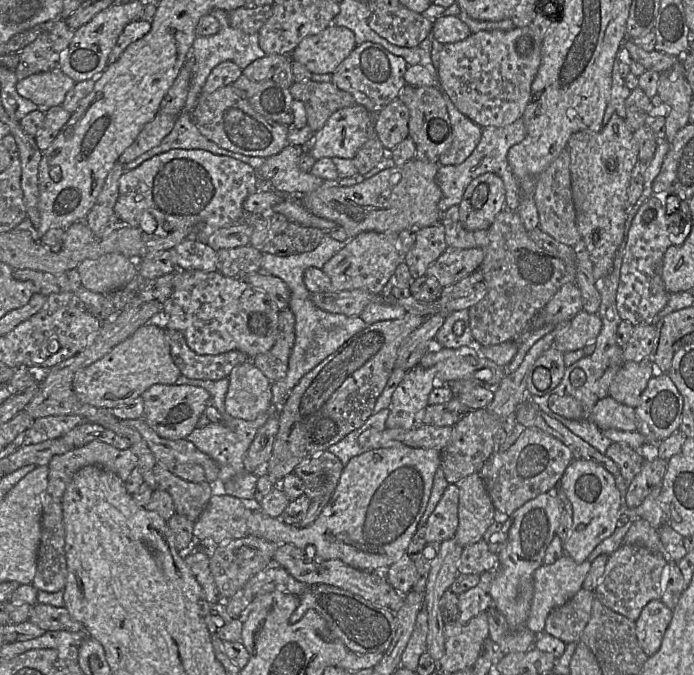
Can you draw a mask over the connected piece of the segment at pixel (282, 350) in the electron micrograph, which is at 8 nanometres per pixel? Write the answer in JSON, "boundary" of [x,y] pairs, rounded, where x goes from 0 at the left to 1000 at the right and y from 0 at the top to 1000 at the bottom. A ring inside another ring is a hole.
{"boundary":[[[418,455],[401,465],[401,501],[393,514],[380,524],[362,532],[390,569],[408,561],[415,550],[416,529],[425,508],[425,468]]]}

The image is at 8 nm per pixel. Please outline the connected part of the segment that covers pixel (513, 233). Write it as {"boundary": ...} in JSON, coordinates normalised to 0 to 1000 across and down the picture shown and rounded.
{"boundary":[[[654,304],[637,317],[635,330],[646,366],[692,367],[697,373],[689,400],[696,406],[702,436],[674,456],[676,481],[687,513],[712,513],[742,504],[810,422],[829,419],[830,394],[816,394],[811,385],[775,364],[762,351],[745,311],[726,308],[705,338],[676,342],[664,332],[661,304]]]}

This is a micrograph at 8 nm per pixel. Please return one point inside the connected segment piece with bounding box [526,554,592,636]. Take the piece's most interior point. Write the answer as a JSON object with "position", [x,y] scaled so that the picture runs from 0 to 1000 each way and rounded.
{"position":[800,865]}

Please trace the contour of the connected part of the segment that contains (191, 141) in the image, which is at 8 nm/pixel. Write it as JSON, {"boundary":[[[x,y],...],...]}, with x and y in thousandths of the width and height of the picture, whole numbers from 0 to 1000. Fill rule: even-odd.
{"boundary":[[[262,164],[255,172],[252,185],[248,194],[232,209],[229,215],[209,225],[190,240],[179,244],[179,255],[184,255],[190,250],[197,249],[209,239],[232,227],[241,225],[248,221],[291,221],[304,225],[310,230],[330,231],[337,236],[346,237],[352,241],[359,243],[367,252],[379,244],[382,234],[365,233],[339,227],[316,218],[308,210],[298,206],[282,188],[275,176],[274,167]]]}

